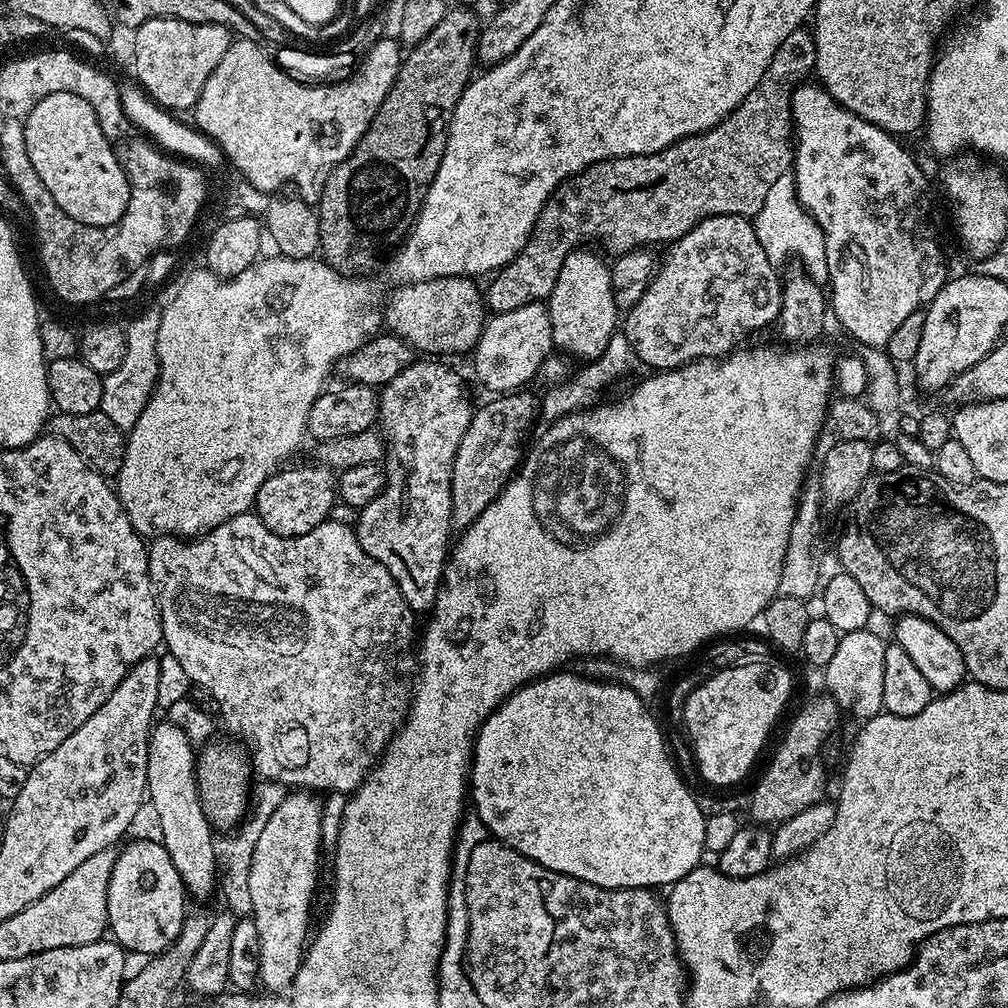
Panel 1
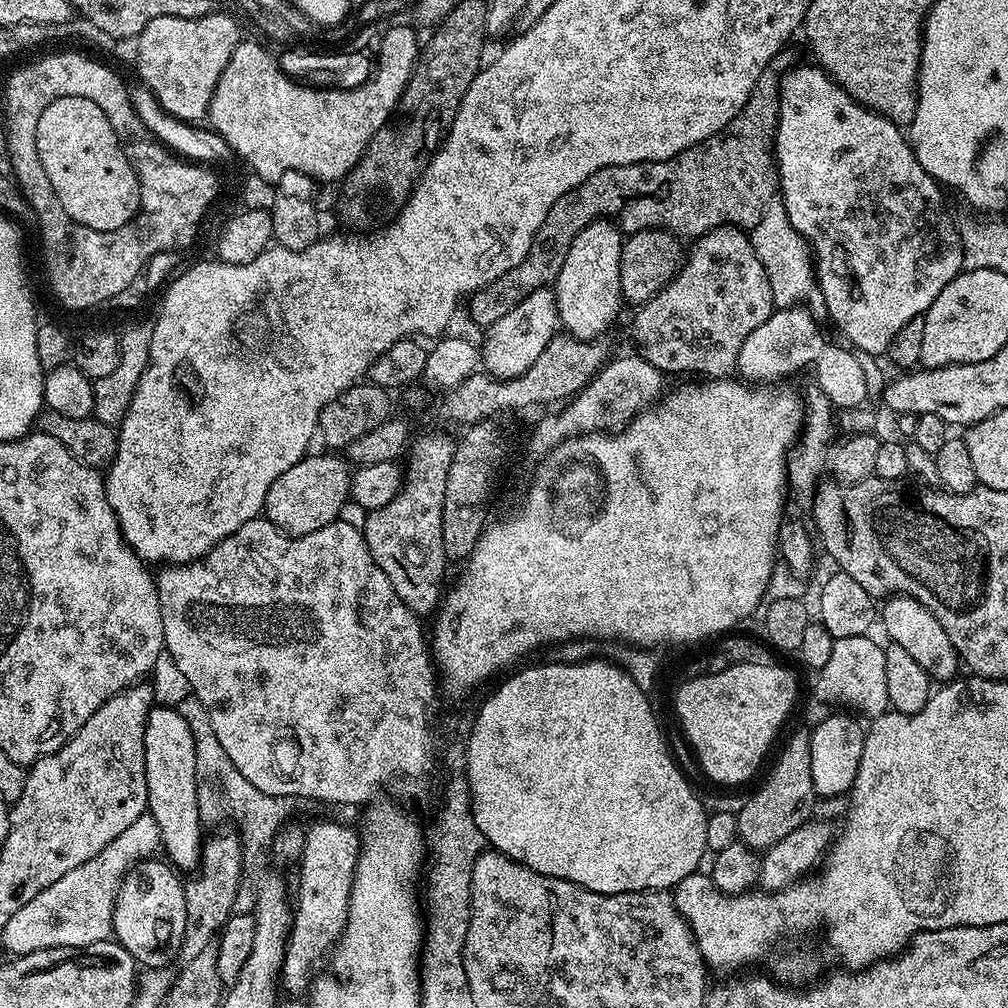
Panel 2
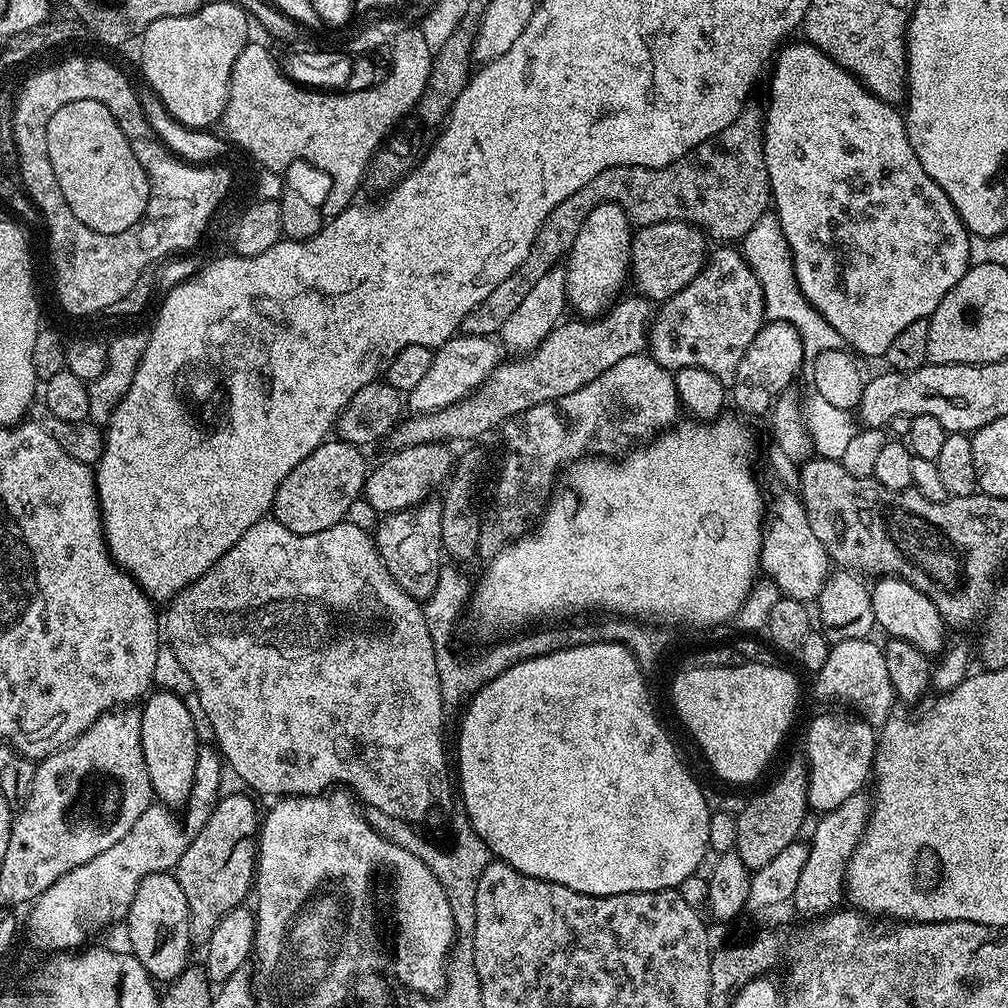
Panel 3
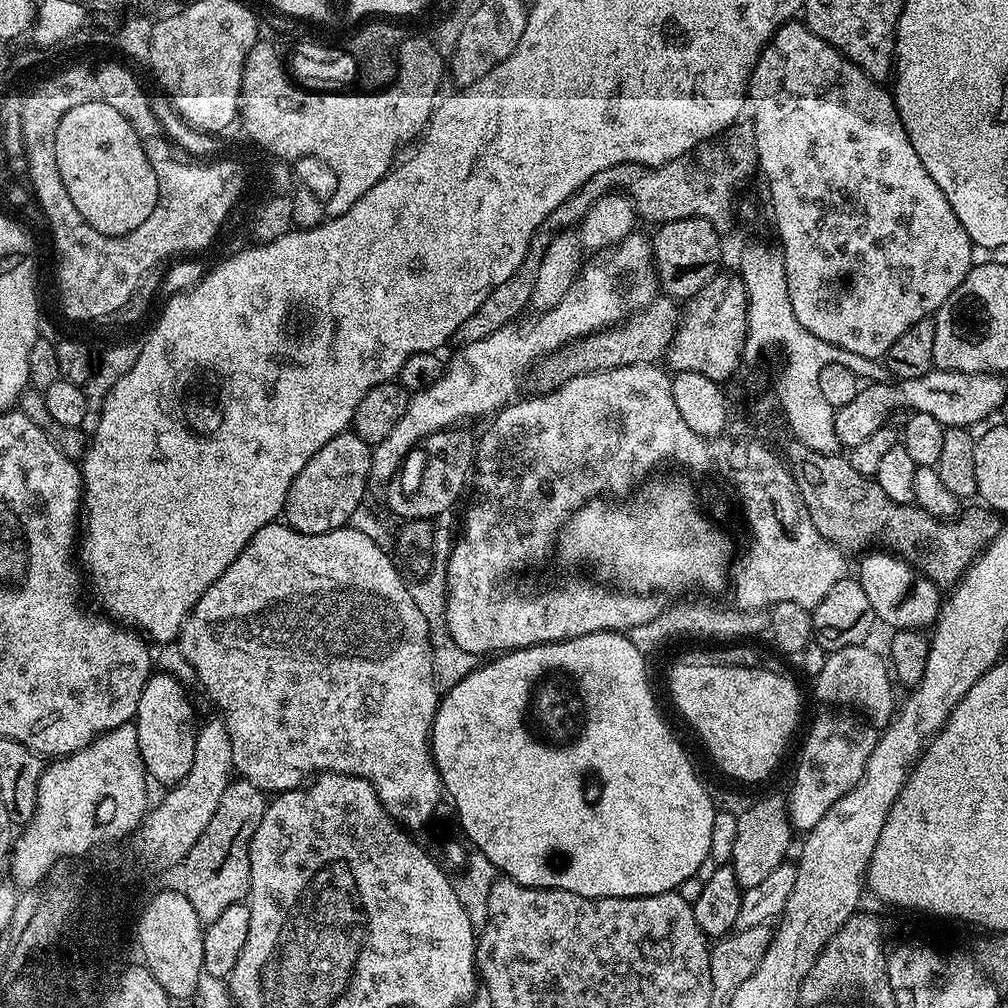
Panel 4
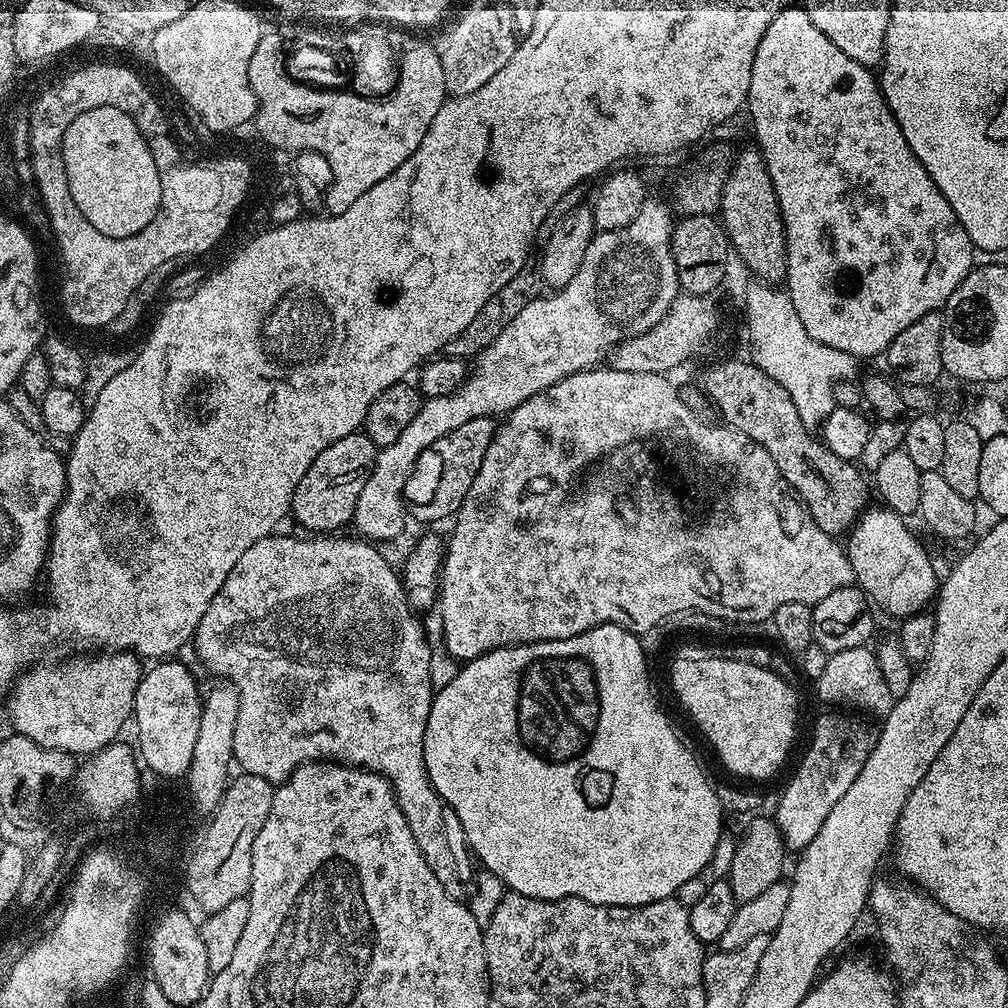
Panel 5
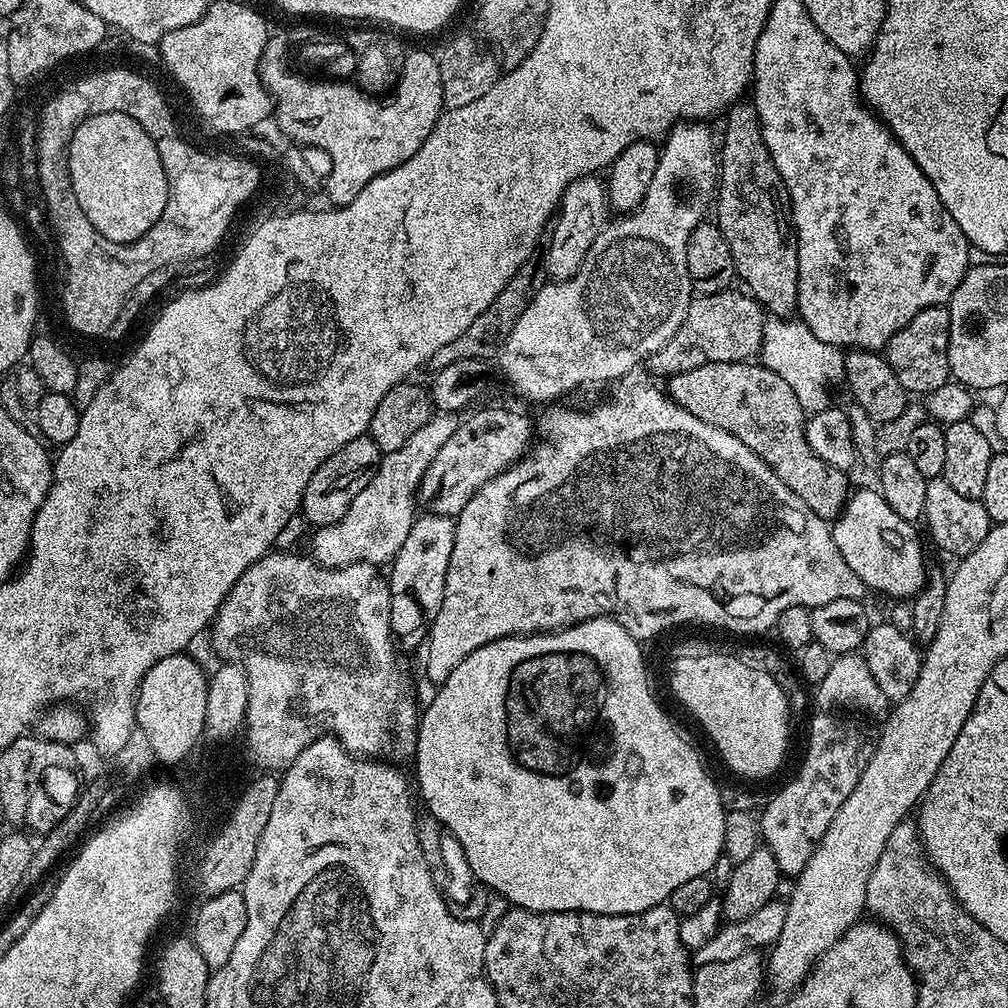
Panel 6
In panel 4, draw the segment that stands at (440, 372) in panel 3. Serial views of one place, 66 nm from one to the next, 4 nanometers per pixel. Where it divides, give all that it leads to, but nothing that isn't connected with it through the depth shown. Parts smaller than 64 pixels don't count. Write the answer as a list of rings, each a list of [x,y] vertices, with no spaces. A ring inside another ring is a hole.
[[[633,230],[625,240],[618,242],[611,248],[606,248],[595,253],[590,262],[585,263],[581,273],[576,277],[574,286],[554,306],[549,312],[541,312],[535,318],[533,324],[528,324],[523,328],[520,322],[513,322],[502,326],[502,330],[494,330],[490,338],[482,338],[479,342],[470,342],[459,349],[460,353],[451,361],[447,361],[446,367],[437,380],[428,388],[423,388],[420,392],[409,395],[408,406],[402,418],[394,424],[394,430],[382,438],[382,442],[374,445],[372,450],[372,474],[370,477],[373,485],[387,486],[396,475],[400,464],[406,454],[414,445],[425,440],[430,434],[443,432],[451,429],[459,420],[468,420],[471,416],[491,417],[500,411],[505,404],[509,403],[517,395],[520,383],[524,380],[524,375],[531,373],[535,365],[539,364],[547,356],[557,352],[559,348],[566,344],[571,344],[573,340],[581,340],[583,336],[588,336],[592,332],[601,332],[604,328],[613,328],[616,324],[623,324],[630,316],[648,308],[658,299],[661,291],[660,282],[656,275],[656,261],[652,259],[652,242],[646,235],[643,236],[640,230]]]

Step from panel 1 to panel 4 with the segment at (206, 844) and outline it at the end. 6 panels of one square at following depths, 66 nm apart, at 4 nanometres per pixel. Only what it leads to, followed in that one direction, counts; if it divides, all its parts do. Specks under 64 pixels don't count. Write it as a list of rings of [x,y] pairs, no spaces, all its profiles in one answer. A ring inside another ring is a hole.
[[[157,671],[149,676],[142,690],[142,698],[136,711],[136,733],[138,746],[142,754],[142,762],[151,779],[164,786],[175,786],[190,771],[190,762],[194,762],[194,742],[196,741],[197,709],[186,694],[185,685],[168,675]]]

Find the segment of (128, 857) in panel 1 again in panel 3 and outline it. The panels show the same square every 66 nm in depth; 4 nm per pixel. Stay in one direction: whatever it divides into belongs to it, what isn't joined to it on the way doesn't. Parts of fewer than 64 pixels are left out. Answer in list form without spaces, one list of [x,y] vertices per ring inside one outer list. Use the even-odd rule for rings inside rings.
[[[155,872],[138,886],[126,914],[128,920],[128,944],[133,956],[142,962],[142,966],[153,981],[171,982],[183,974],[189,967],[188,951],[194,948],[190,926],[188,925],[188,907],[186,894],[178,886],[175,875],[166,872]]]

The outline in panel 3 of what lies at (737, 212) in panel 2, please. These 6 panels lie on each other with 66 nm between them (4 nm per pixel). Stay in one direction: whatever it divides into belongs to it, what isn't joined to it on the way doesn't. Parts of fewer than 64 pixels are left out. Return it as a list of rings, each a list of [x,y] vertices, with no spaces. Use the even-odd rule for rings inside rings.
[[[746,106],[711,140],[702,142],[692,152],[670,162],[661,168],[627,168],[614,166],[594,174],[582,190],[574,190],[566,202],[558,202],[554,210],[542,222],[530,254],[510,274],[510,278],[498,282],[494,290],[470,314],[466,314],[462,325],[465,336],[495,337],[500,327],[518,310],[526,294],[542,279],[542,274],[557,267],[572,249],[574,238],[584,219],[594,206],[617,204],[633,225],[643,226],[680,220],[682,223],[697,225],[716,242],[740,242],[744,235],[762,218],[770,208],[772,187],[764,161],[764,113],[758,107]],[[735,240],[735,241],[732,241]]]

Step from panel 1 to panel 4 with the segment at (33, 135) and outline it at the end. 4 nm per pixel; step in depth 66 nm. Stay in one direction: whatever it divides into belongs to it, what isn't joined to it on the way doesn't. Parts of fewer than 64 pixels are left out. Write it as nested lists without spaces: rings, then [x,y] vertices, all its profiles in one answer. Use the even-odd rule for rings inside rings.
[[[82,102],[82,106],[74,106],[66,110],[66,114],[62,114],[62,122],[58,122],[58,132],[54,134],[54,158],[58,158],[58,174],[62,178],[62,186],[66,186],[66,194],[70,194],[70,202],[78,206],[78,214],[84,219],[87,227],[107,236],[125,236],[130,234],[130,230],[138,230],[138,226],[142,226],[142,222],[146,222],[146,218],[154,214],[158,202],[158,178],[154,178],[154,170],[150,170],[144,145],[145,141],[134,130],[134,126],[130,126],[130,122],[122,118],[122,114],[114,110],[114,106],[106,106],[106,102]]]

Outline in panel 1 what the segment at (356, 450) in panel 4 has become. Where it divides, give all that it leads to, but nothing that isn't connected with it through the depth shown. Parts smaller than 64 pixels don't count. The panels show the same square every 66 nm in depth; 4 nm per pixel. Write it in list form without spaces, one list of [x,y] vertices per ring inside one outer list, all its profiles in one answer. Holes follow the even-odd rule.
[[[308,464],[301,468],[285,467],[262,482],[262,490],[258,490],[256,495],[254,514],[266,530],[279,536],[301,536],[310,534],[310,530],[329,519],[331,508],[338,502],[338,480],[333,469],[315,467]]]

